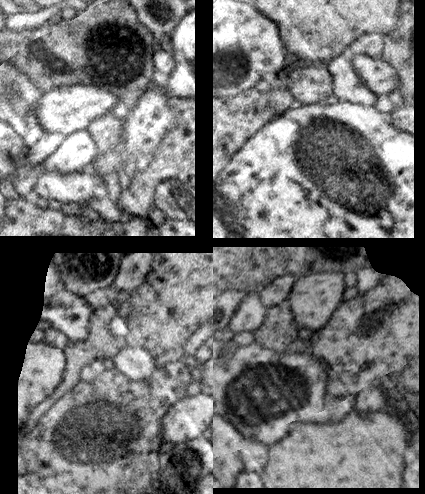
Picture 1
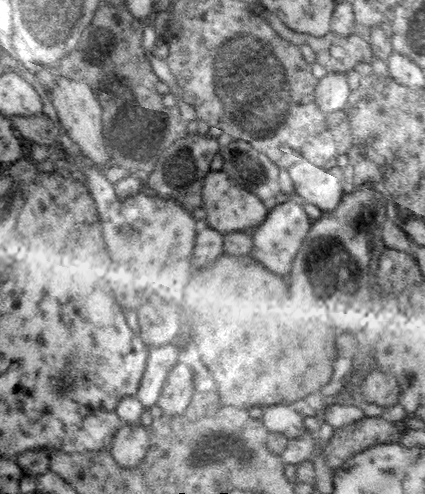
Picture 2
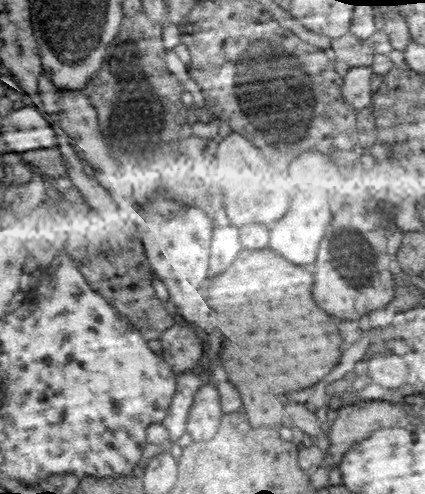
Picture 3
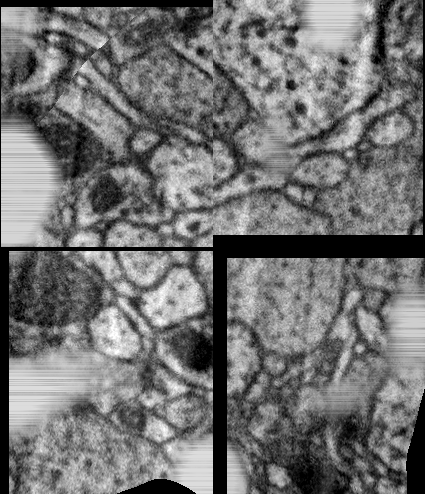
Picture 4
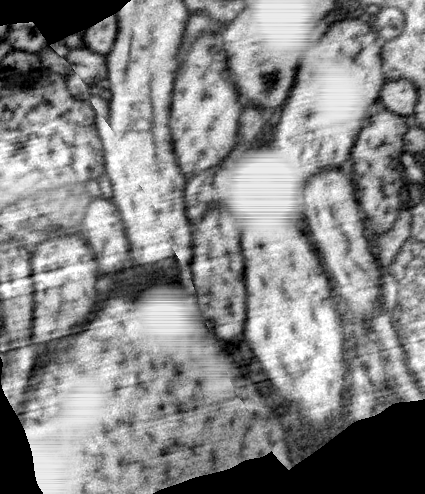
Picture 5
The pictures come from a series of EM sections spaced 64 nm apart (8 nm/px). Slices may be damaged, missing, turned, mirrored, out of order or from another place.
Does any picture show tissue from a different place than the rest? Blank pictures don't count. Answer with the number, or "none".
5

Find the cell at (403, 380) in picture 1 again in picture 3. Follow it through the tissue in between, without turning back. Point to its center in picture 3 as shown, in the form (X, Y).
(386, 368)

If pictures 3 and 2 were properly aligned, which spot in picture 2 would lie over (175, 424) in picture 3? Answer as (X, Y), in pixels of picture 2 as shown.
(147, 401)

